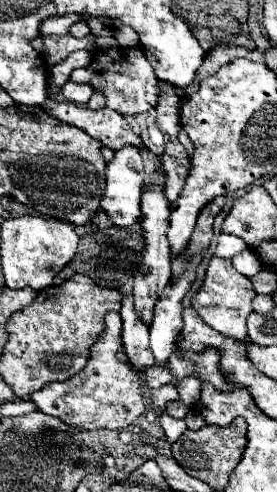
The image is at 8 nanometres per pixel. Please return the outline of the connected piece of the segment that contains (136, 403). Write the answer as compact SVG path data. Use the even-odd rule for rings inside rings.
M111 311L105 315L105 329L97 337L91 347L89 363L83 371L73 375L63 383L49 383L41 391L31 395L31 401L39 407L41 413L59 417L63 423L79 429L79 431L95 431L95 429L125 429L133 425L143 415L143 393L151 387L175 385L181 401L187 407L193 407L201 395L201 381L195 377L177 379L171 373L169 363L155 363L147 369L133 369L127 361L123 343L121 343L121 315Z

